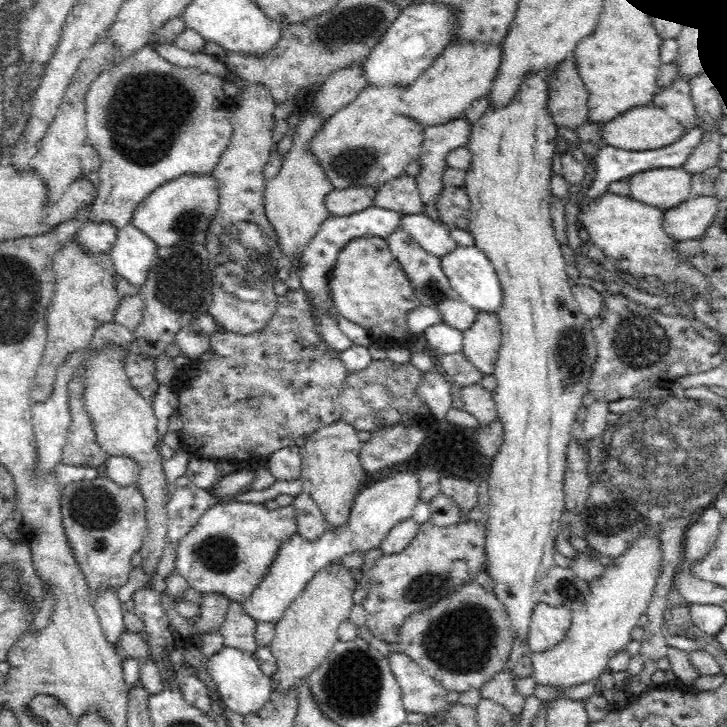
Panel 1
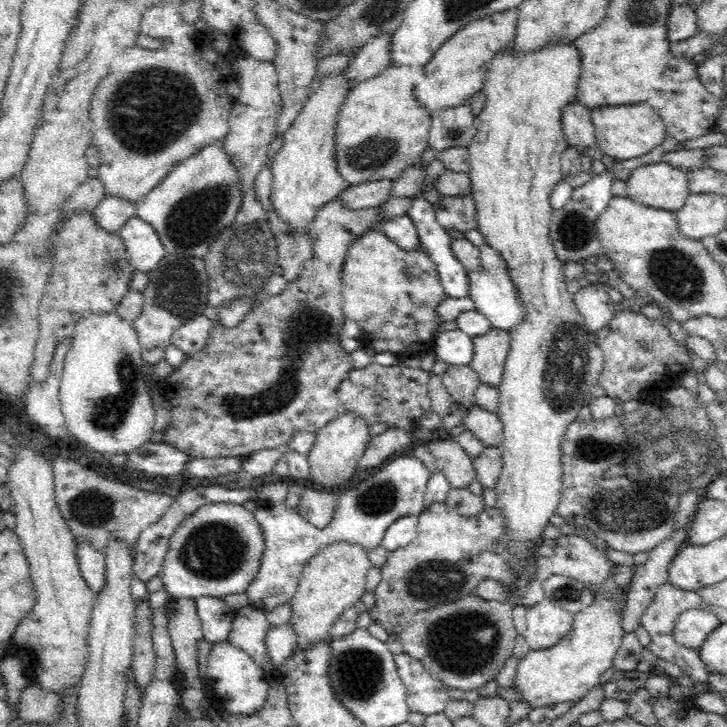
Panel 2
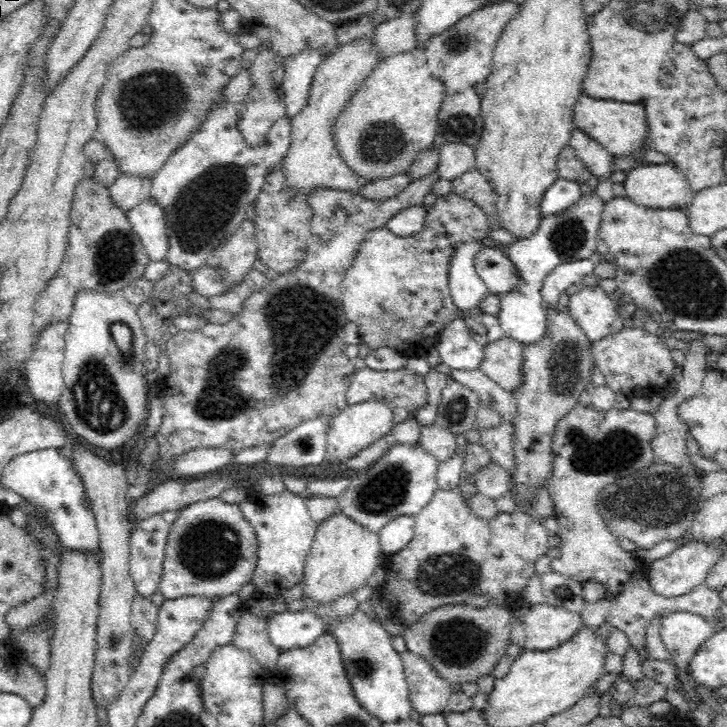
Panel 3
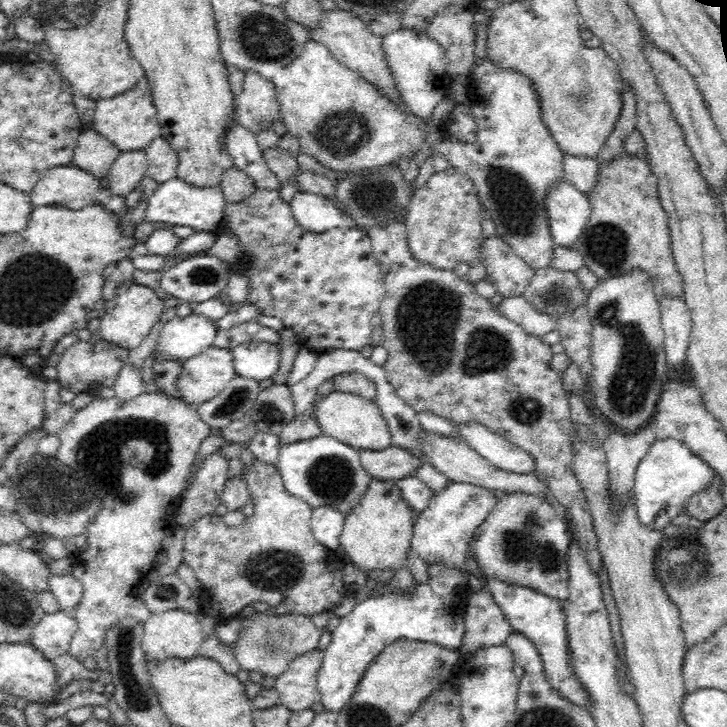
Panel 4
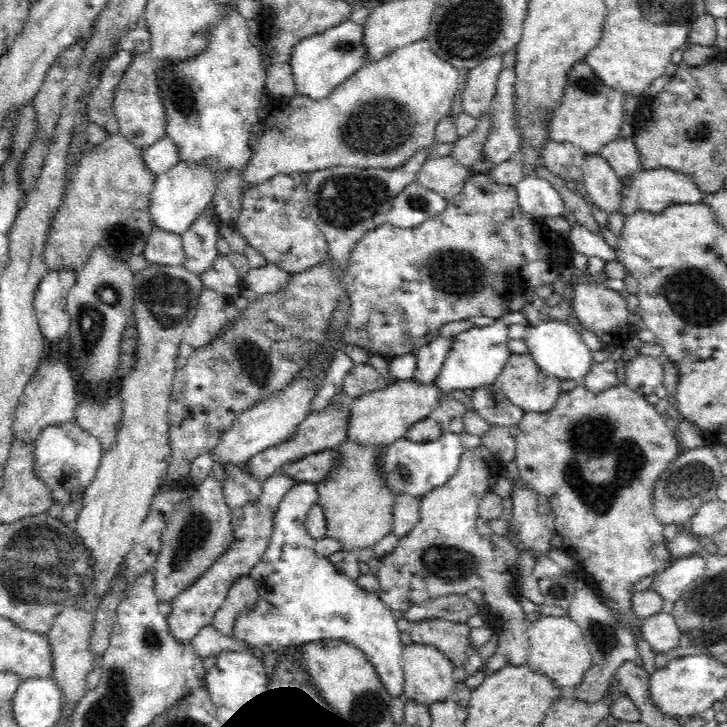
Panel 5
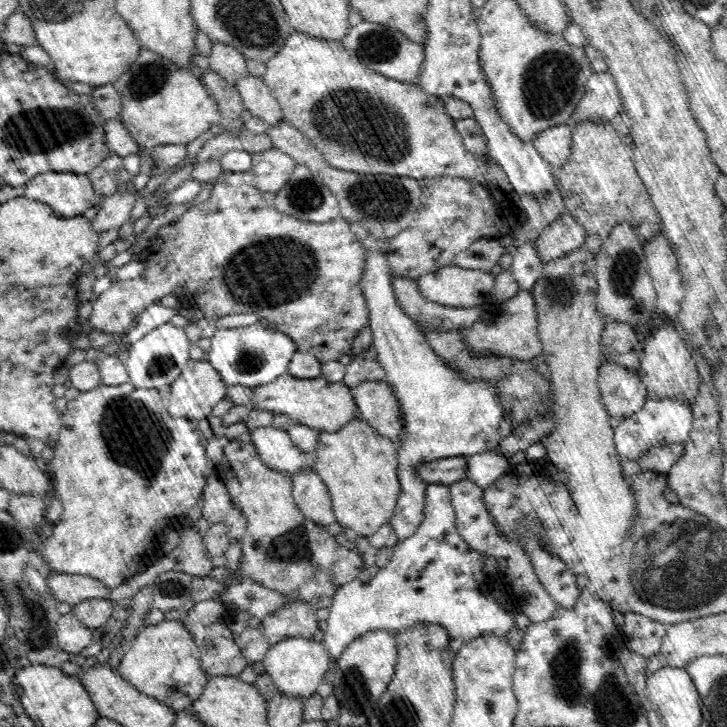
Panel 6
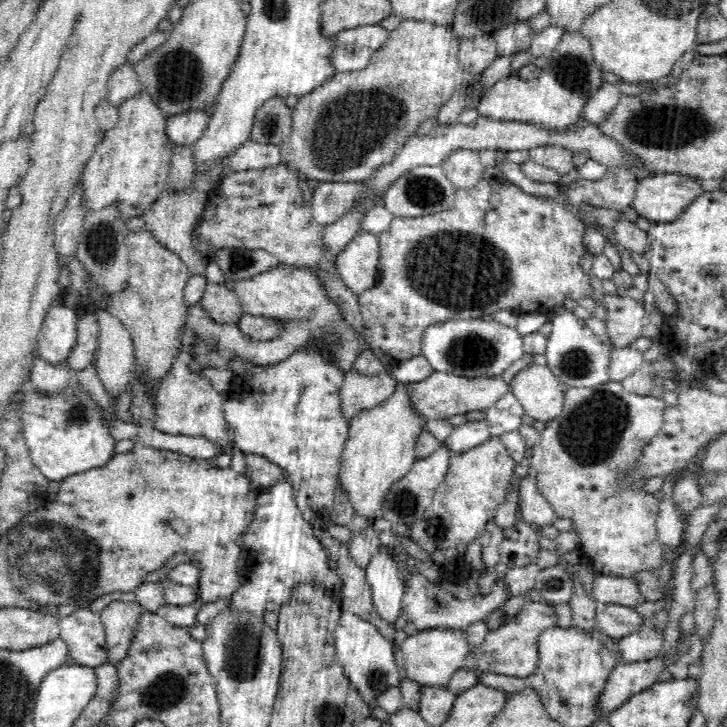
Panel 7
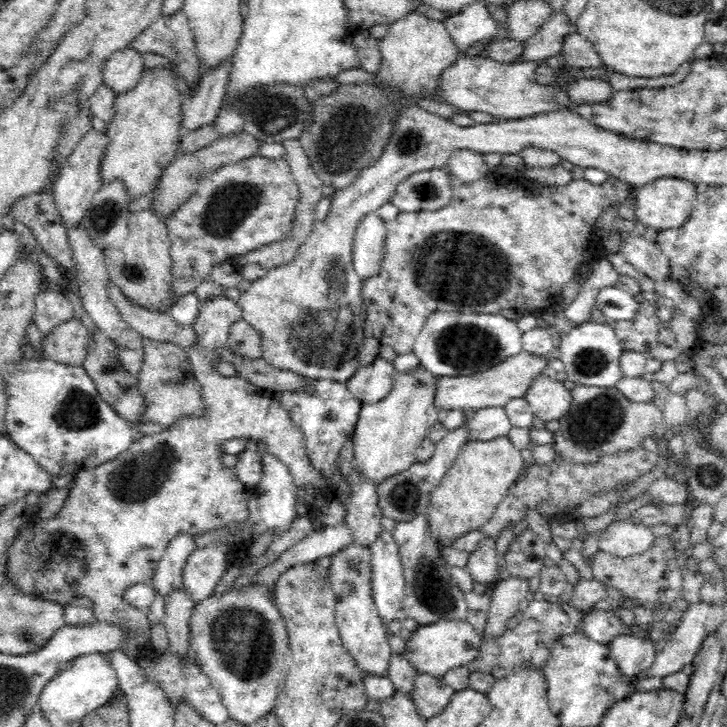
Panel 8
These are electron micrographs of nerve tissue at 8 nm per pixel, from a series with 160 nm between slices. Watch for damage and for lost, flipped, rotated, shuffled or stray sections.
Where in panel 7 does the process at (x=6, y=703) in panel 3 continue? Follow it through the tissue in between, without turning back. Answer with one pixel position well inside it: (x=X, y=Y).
(x=64, y=693)

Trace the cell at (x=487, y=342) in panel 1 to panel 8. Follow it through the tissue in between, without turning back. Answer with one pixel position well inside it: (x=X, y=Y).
(x=549, y=399)

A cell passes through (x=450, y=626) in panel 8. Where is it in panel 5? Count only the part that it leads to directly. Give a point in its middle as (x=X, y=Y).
(x=428, y=677)

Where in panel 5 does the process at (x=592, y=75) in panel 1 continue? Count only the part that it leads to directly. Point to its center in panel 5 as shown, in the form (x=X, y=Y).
(x=650, y=15)

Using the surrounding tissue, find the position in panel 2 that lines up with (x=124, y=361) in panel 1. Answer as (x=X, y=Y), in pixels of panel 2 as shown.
(x=124, y=361)

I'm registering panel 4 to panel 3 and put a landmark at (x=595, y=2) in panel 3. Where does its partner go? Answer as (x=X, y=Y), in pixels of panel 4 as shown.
(x=131, y=2)

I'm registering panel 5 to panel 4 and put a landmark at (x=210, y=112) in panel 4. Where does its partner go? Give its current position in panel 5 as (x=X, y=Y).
(x=516, y=112)

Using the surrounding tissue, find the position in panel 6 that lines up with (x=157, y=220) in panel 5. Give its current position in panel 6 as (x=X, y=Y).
(x=569, y=220)

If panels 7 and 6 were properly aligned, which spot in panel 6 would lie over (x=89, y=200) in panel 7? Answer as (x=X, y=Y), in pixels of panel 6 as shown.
(x=637, y=200)

